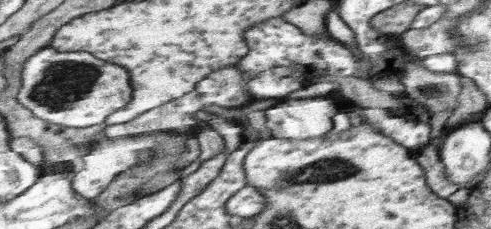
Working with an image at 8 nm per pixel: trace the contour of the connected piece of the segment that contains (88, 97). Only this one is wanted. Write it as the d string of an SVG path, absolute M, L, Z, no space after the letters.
M52 45L26 62L19 100L37 117L57 125L88 128L104 124L133 98L132 79L124 68L90 52L64 53Z

